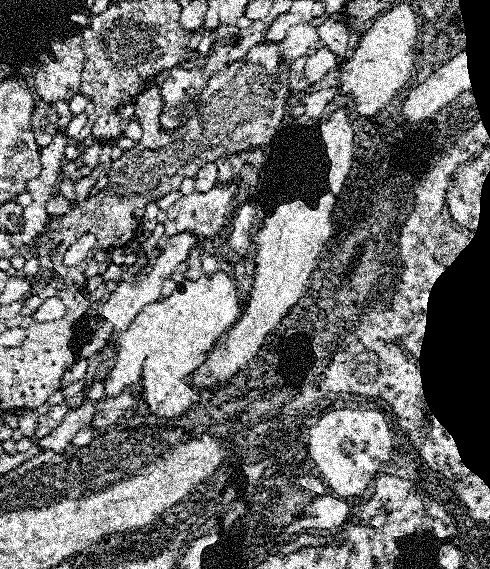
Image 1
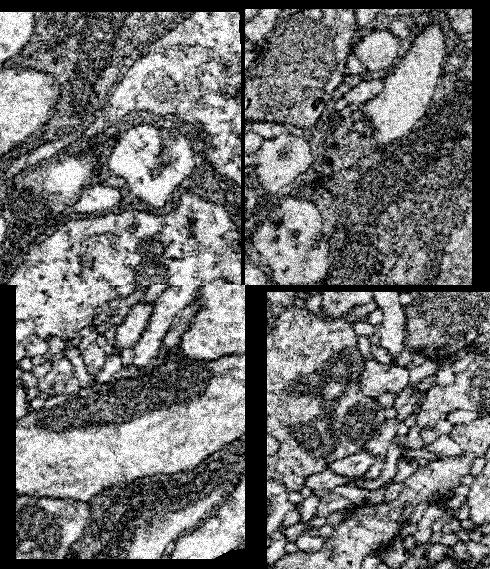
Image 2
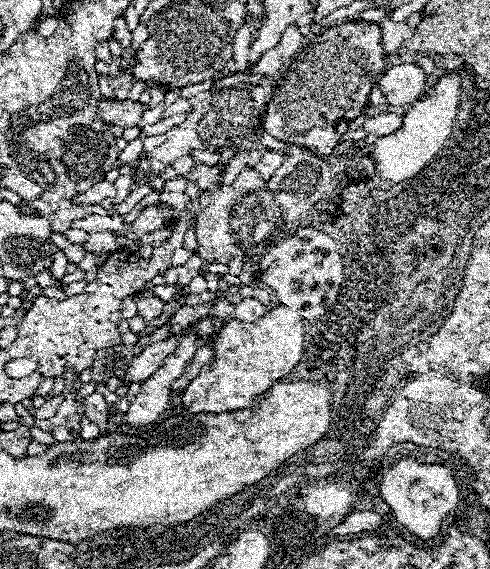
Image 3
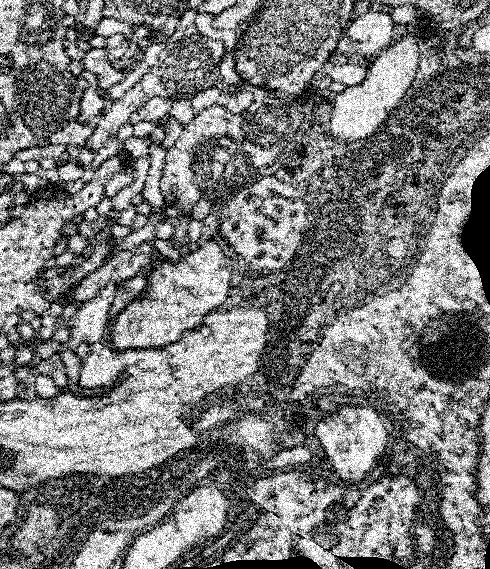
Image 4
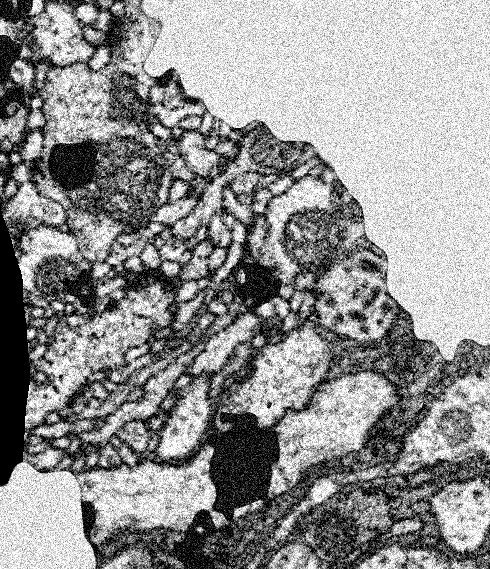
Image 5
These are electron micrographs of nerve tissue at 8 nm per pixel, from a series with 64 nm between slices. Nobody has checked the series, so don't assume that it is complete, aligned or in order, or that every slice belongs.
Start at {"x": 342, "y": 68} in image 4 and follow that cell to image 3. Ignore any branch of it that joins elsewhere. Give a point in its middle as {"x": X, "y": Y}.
{"x": 382, "y": 125}

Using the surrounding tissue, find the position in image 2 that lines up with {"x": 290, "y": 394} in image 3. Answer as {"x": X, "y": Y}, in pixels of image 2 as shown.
{"x": 21, "y": 75}

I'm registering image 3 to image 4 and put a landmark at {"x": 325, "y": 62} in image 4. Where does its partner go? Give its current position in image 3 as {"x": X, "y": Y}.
{"x": 360, "y": 114}

